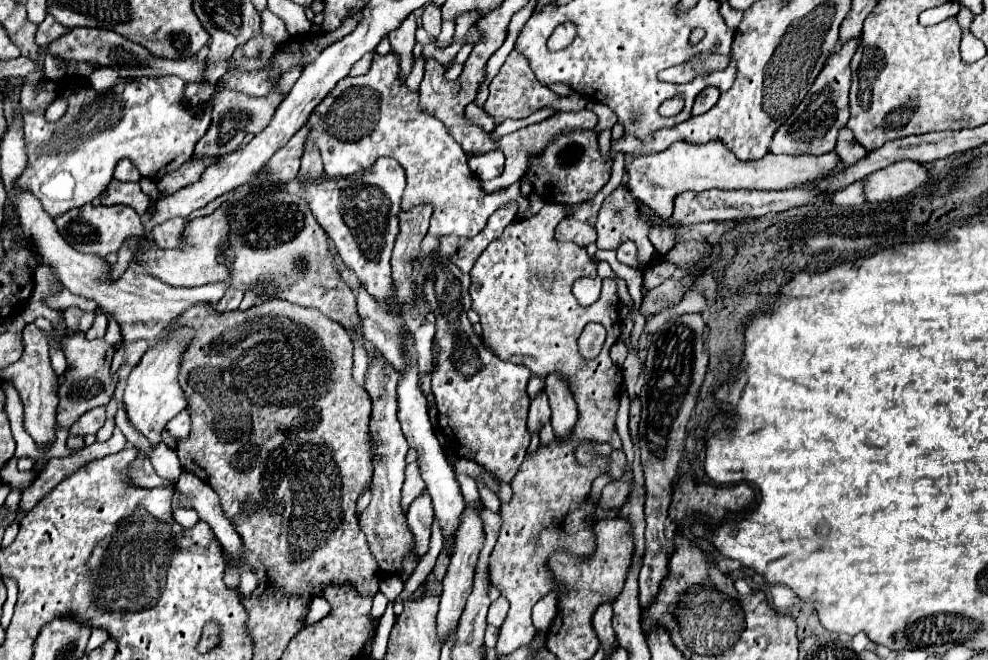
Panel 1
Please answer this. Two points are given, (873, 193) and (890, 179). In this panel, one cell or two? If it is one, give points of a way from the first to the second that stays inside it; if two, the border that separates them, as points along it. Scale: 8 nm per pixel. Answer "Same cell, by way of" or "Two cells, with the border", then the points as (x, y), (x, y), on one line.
Same cell, by way of (882, 186)

